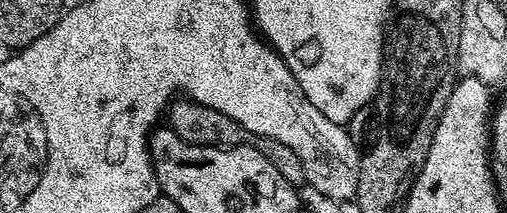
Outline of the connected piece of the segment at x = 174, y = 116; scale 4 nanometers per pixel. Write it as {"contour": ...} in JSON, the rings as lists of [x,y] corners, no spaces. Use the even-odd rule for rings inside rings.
{"contour":[[[177,97],[170,102],[167,108],[167,125],[179,137],[183,137],[183,141],[187,141],[191,145],[259,149],[259,153],[263,153],[263,157],[267,157],[267,161],[271,161],[271,165],[275,165],[275,169],[279,169],[279,173],[283,173],[283,177],[287,177],[291,186],[300,188],[305,183],[303,161],[299,161],[299,157],[295,157],[293,150],[287,149],[287,145],[279,145],[279,141],[271,141],[267,137],[243,129],[243,125],[239,125],[239,121],[227,117],[227,113],[223,113],[219,109],[199,105],[193,99]]]}

